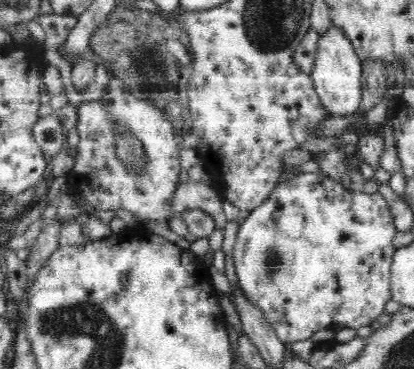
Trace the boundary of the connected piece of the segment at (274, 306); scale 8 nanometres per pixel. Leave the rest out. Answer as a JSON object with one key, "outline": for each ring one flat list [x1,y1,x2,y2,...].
{"outline":[[322,170,314,171,314,173,302,172,292,179,286,179,285,182,276,185,268,199,258,209,249,213,244,223,240,225,233,249,233,261,238,276,238,285,246,290,248,296,266,312,268,320,274,324,274,330,284,343,306,341,306,339,310,339,315,333,322,330,352,329,352,331,356,331,356,329,362,329,366,325,374,326,374,322,380,315,384,314,384,307,391,299,389,275,391,259,396,251,392,245,396,232,390,209,384,197,382,197,381,190,370,195,363,192,352,193,340,182,325,175]]}

